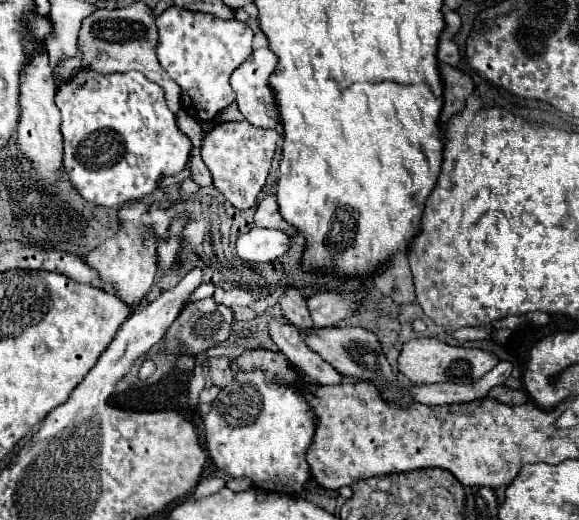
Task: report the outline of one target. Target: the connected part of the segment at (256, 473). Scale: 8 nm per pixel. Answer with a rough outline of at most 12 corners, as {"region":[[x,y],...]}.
{"region":[[241,372],[205,416],[233,478],[301,494],[315,416],[285,382]]}

